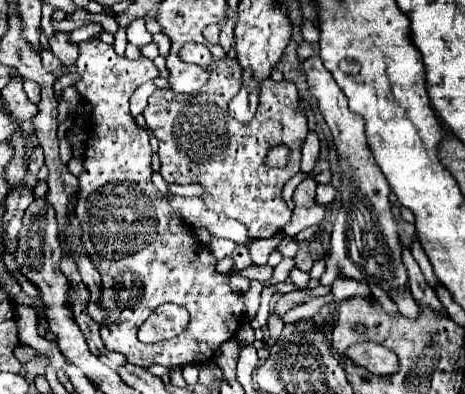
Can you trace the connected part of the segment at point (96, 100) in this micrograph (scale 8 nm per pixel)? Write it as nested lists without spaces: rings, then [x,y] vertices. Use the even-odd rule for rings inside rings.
[[[99,38],[79,44],[79,58],[75,66],[77,72],[81,74],[81,82],[75,86],[93,108],[91,114],[93,124],[89,124],[89,128],[95,132],[95,136],[85,144],[87,152],[83,160],[83,172],[79,174],[79,202],[75,214],[83,228],[83,244],[87,248],[87,254],[101,276],[99,308],[107,312],[101,324],[101,340],[107,350],[121,352],[125,354],[127,362],[143,368],[149,368],[153,364],[161,366],[205,364],[215,356],[215,352],[223,342],[235,336],[237,328],[241,326],[243,296],[235,294],[229,288],[227,274],[219,274],[215,270],[217,258],[203,242],[199,242],[193,236],[191,228],[183,224],[183,220],[173,212],[163,194],[151,184],[149,136],[131,118],[129,98],[143,82],[155,80],[159,76],[159,70],[155,68],[153,60],[145,56],[141,56],[139,60],[127,60],[123,56],[117,56],[113,46],[103,44]],[[163,302],[175,302],[189,310],[191,322],[187,330],[161,344],[135,342],[137,328],[151,314],[151,310]]]

